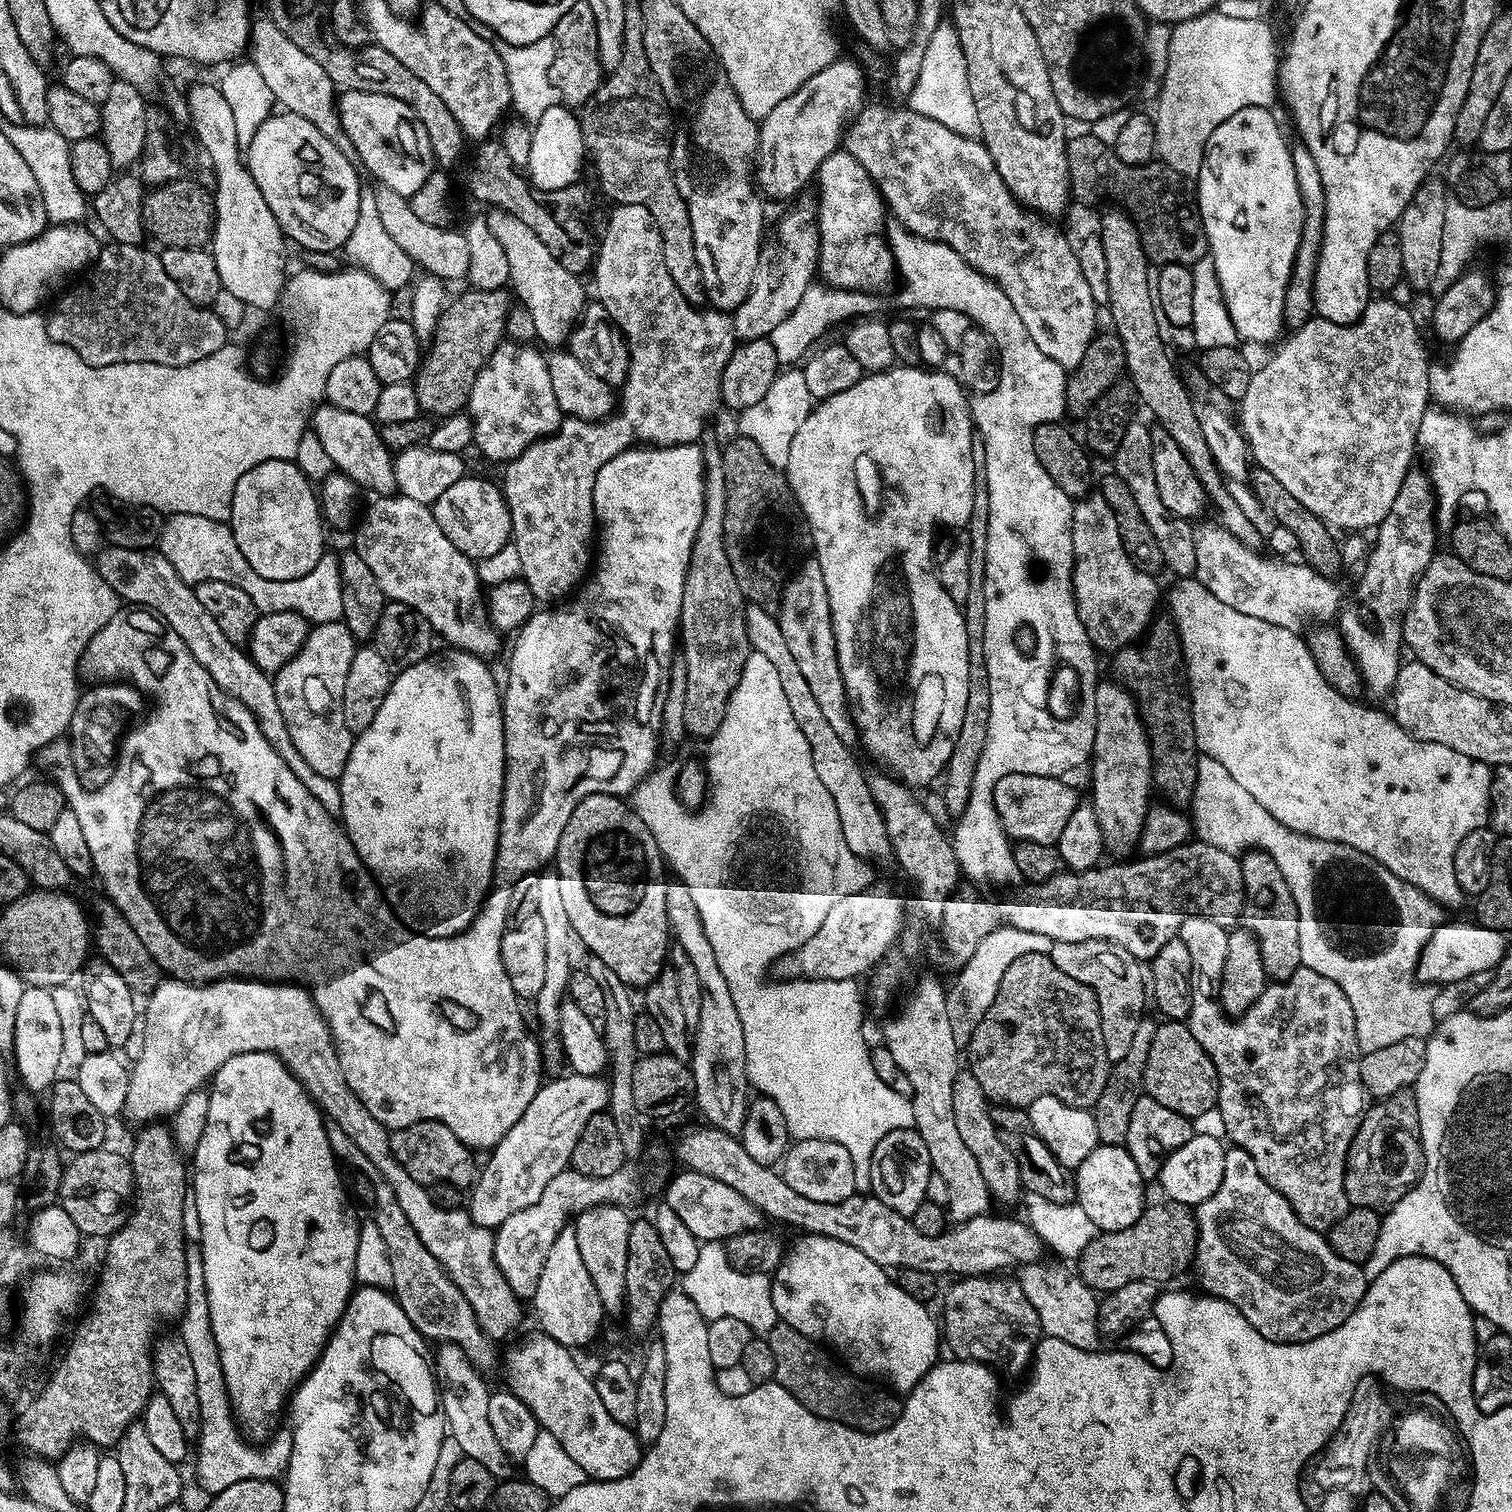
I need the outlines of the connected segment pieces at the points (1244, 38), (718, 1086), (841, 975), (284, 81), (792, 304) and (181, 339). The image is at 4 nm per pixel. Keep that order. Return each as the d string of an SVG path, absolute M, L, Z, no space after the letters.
M1213 10L1183 20L1171 29L1169 65L1166 66L1158 97L1160 109L1154 113L1155 155L1163 163L1189 178L1199 177L1210 134L1214 134L1214 130L1218 130L1218 126L1222 126L1230 114L1238 114L1238 110L1246 106L1272 108L1275 105L1275 100L1278 100L1278 48L1276 52L1276 40L1266 21L1264 18L1254 21L1228 18Z
M683 882L669 883L666 894L666 910L668 914L668 927L671 935L688 951L687 959L698 970L698 980L704 987L705 999L700 1011L700 1022L694 1032L694 1043L690 1053L690 1067L694 1074L695 1107L700 1107L700 1112L705 1116L707 1123L713 1128L724 1131L730 1136L739 1137L745 1131L748 1118L748 1106L750 1103L748 1092L748 1071L746 1070L746 1038L742 1018L738 1018L738 1006L734 1002L734 994L726 982L726 978L720 969L718 958L714 954L714 946L710 944L710 938L702 924L702 918L698 914L698 906L694 902L693 895Z
M869 886L863 892L852 892L849 896L842 897L842 903L832 909L831 917L819 936L804 948L801 956L796 960L786 959L780 964L781 972L792 973L807 972L810 980L856 980L860 976L867 977L878 964L889 954L888 951L901 939L902 928L900 924L904 920L904 900L896 892L887 892L884 888Z
M262 16L258 20L256 18L251 23L250 44L251 61L262 74L273 99L279 105L281 103L280 106L285 111L292 112L295 116L302 117L317 126L326 138L330 138L338 146L344 157L355 161L356 147L341 124L337 87L322 66L300 50L268 16Z
M793 203L776 228L776 241L761 255L756 281L742 306L734 309L736 334L741 341L768 338L776 326L802 302L802 294L817 279L820 263L820 225L815 203Z
M109 243L95 269L96 278L89 282L88 288L82 289L69 304L60 304L52 313L47 313L50 338L95 368L126 362L154 362L181 368L202 358L210 358L210 354L222 350L229 343L230 329L218 319L215 311L205 310L201 305L188 301L186 294L178 290L178 282L166 274L166 266L162 266L159 255L155 251L147 252L145 248Z

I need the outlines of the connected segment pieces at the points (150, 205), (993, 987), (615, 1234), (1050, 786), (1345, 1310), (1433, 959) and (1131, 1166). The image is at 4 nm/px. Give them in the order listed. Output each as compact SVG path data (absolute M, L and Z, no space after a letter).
M177 178L159 185L146 200L146 228L164 248L204 248L213 239L216 206L211 191Z
M997 926L974 950L974 954L959 969L960 977L956 980L956 988L960 993L954 996L954 1019L952 1020L952 1033L957 1045L967 1045L972 1031L976 1028L976 1023L990 1010L990 1002L994 1002L994 994L998 994L998 982L1002 981L1002 976L1010 962L1014 958L1019 958L1022 954L1031 952L1051 953L1053 940L1046 938L1042 934L1034 934L1026 930L1009 926Z
M600 1204L597 1208L587 1208L575 1217L574 1229L578 1240L579 1253L590 1272L594 1286L601 1296L605 1313L618 1313L625 1307L626 1254L632 1220L619 1204Z
M1011 772L994 785L990 795L998 810L998 818L1013 841L1055 845L1070 814L1078 806L1076 792L1059 776L1039 776L1029 772Z
M1235 1146L1229 1147L1224 1154L1224 1173L1220 1185L1214 1194L1210 1194L1210 1198L1206 1198L1202 1203L1195 1205L1194 1215L1196 1218L1196 1258L1194 1261L1194 1273L1196 1272L1196 1280L1201 1284L1203 1291L1208 1296L1221 1296L1226 1302L1230 1302L1240 1315L1246 1317L1250 1322L1250 1326L1254 1326L1254 1330L1258 1330L1258 1334L1262 1334L1262 1338L1273 1340L1279 1344L1301 1344L1304 1340L1319 1340L1322 1334L1326 1334L1330 1330L1334 1330L1342 1322L1346 1322L1346 1318L1350 1318L1350 1314L1354 1309L1359 1308L1364 1292L1369 1286L1369 1281L1364 1279L1364 1269L1354 1262L1346 1262L1346 1258L1338 1255L1328 1244L1328 1237L1323 1232L1315 1232L1310 1226L1306 1226L1306 1222L1302 1222L1302 1218L1292 1208L1292 1204L1288 1198L1270 1186L1262 1174L1258 1172L1258 1167L1254 1164L1253 1158L1246 1150Z
M1444 922L1434 929L1416 964L1414 976L1417 981L1425 980L1428 984L1436 984L1435 986L1456 984L1479 972L1491 973L1499 965L1509 943L1505 933L1499 932L1497 928L1485 928L1479 922L1471 923Z
M1101 1144L1090 1152L1090 1158L1075 1169L1075 1199L1086 1210L1097 1231L1128 1229L1141 1217L1146 1207L1144 1179L1133 1156L1123 1145Z

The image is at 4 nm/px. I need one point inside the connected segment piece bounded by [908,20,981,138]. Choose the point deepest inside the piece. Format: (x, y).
(942, 92)

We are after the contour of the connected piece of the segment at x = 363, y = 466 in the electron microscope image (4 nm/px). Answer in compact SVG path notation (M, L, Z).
M322 404L313 411L310 428L316 433L320 445L326 450L333 465L343 475L349 476L361 489L369 488L370 491L376 492L372 494L377 497L390 496L397 491L393 453L388 453L388 448L380 437L381 429L371 417L352 414L340 407Z

